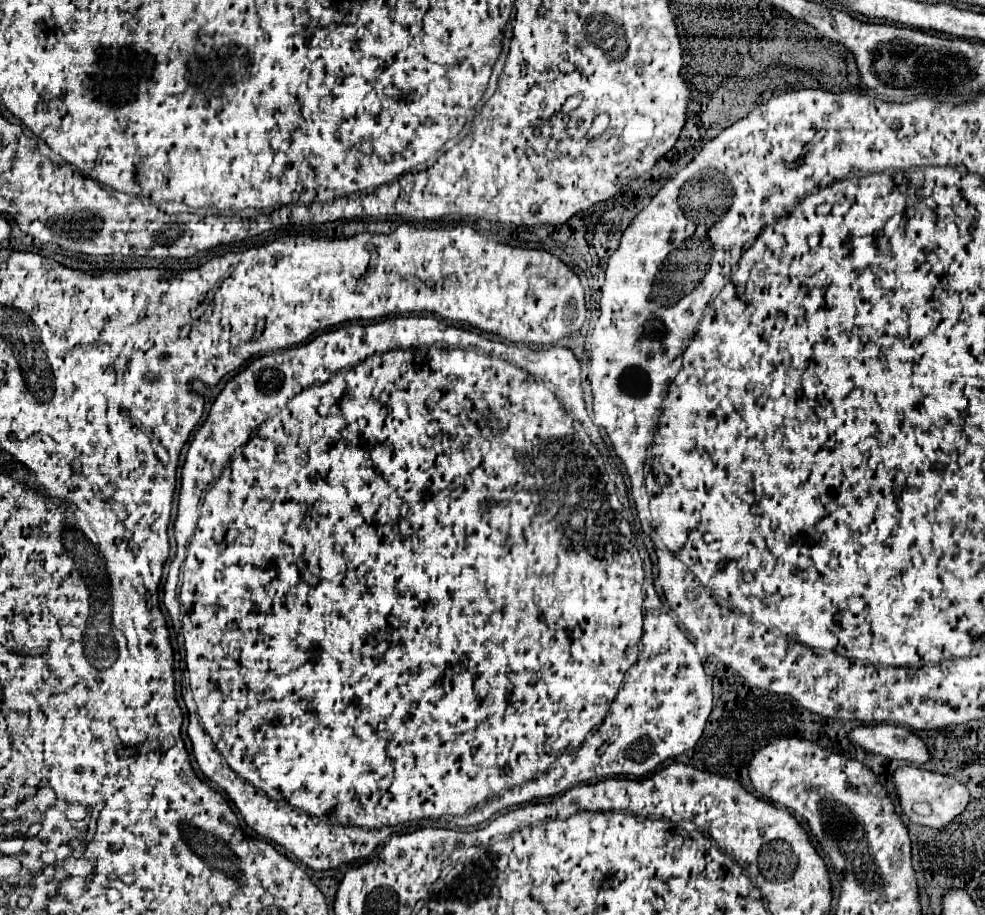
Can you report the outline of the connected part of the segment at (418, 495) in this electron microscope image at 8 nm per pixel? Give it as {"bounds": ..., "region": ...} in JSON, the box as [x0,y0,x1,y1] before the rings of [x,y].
{"bounds":[163,316,713,870],"region":[[[399,316],[399,318],[387,318],[383,322],[371,322],[365,326],[347,324],[337,330],[323,332],[323,334],[315,336],[311,342],[305,342],[297,348],[293,346],[293,348],[287,348],[281,352],[273,352],[273,354],[255,358],[249,366],[239,370],[225,384],[221,394],[213,402],[207,420],[203,422],[203,426],[199,426],[193,442],[189,446],[185,464],[183,464],[183,476],[181,476],[183,480],[181,480],[177,520],[175,520],[177,551],[175,560],[169,566],[163,594],[163,603],[167,606],[167,612],[173,620],[173,628],[177,633],[177,645],[181,657],[180,669],[183,676],[189,679],[189,684],[182,688],[182,696],[189,714],[187,732],[191,738],[192,750],[195,760],[199,764],[199,770],[211,782],[215,782],[221,790],[225,790],[225,794],[235,802],[235,806],[241,812],[247,826],[251,826],[263,838],[273,840],[275,844],[283,846],[287,852],[297,856],[297,860],[303,862],[307,868],[329,870],[329,868],[337,868],[347,862],[370,857],[377,850],[377,846],[385,843],[394,833],[394,829],[383,826],[395,826],[395,824],[421,820],[421,818],[447,820],[449,824],[455,824],[455,826],[461,826],[461,824],[477,826],[477,824],[489,820],[499,810],[505,810],[505,808],[511,808],[511,806],[517,806],[523,802],[531,802],[535,798],[549,798],[549,796],[563,794],[565,790],[569,790],[575,784],[585,782],[585,780],[609,778],[615,774],[641,778],[641,776],[653,772],[653,768],[663,764],[667,758],[675,758],[675,756],[695,748],[695,744],[699,742],[699,738],[705,730],[707,718],[711,714],[711,708],[713,708],[711,680],[707,678],[707,674],[703,670],[703,662],[701,662],[701,656],[697,654],[695,644],[687,638],[687,634],[683,630],[679,630],[679,626],[673,620],[667,620],[669,624],[665,626],[661,616],[655,618],[655,612],[651,616],[647,610],[645,610],[645,620],[643,620],[643,610],[641,610],[643,560],[639,556],[639,550],[633,544],[633,530],[631,530],[633,512],[629,506],[627,488],[623,484],[623,476],[621,476],[619,468],[613,466],[613,462],[611,462],[611,454],[605,448],[599,428],[589,420],[589,416],[585,412],[579,372],[581,372],[579,362],[569,348],[561,348],[561,346],[553,346],[547,350],[517,348],[517,346],[507,346],[505,342],[497,342],[497,340],[479,336],[473,330],[457,328],[447,322],[439,322],[433,316]]]}

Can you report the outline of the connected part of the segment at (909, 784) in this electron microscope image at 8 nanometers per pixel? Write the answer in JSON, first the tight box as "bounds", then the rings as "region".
{"bounds":[891,766,969,828],"region":[[[915,766],[897,768],[893,772],[891,780],[895,784],[895,792],[897,792],[897,798],[899,798],[899,804],[901,804],[901,812],[913,824],[943,828],[955,816],[959,816],[969,802],[969,790],[961,782],[957,782],[955,778],[945,776],[945,774],[929,772],[925,768],[915,768]]]}

